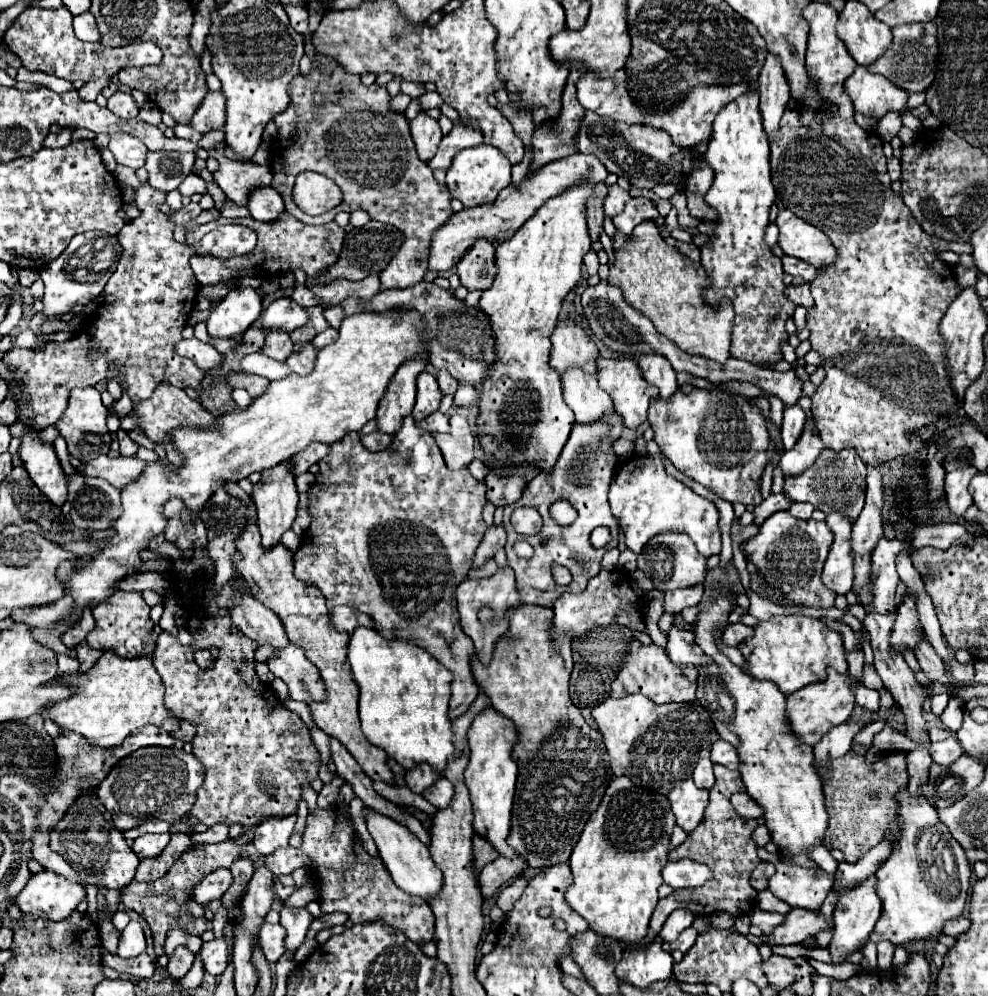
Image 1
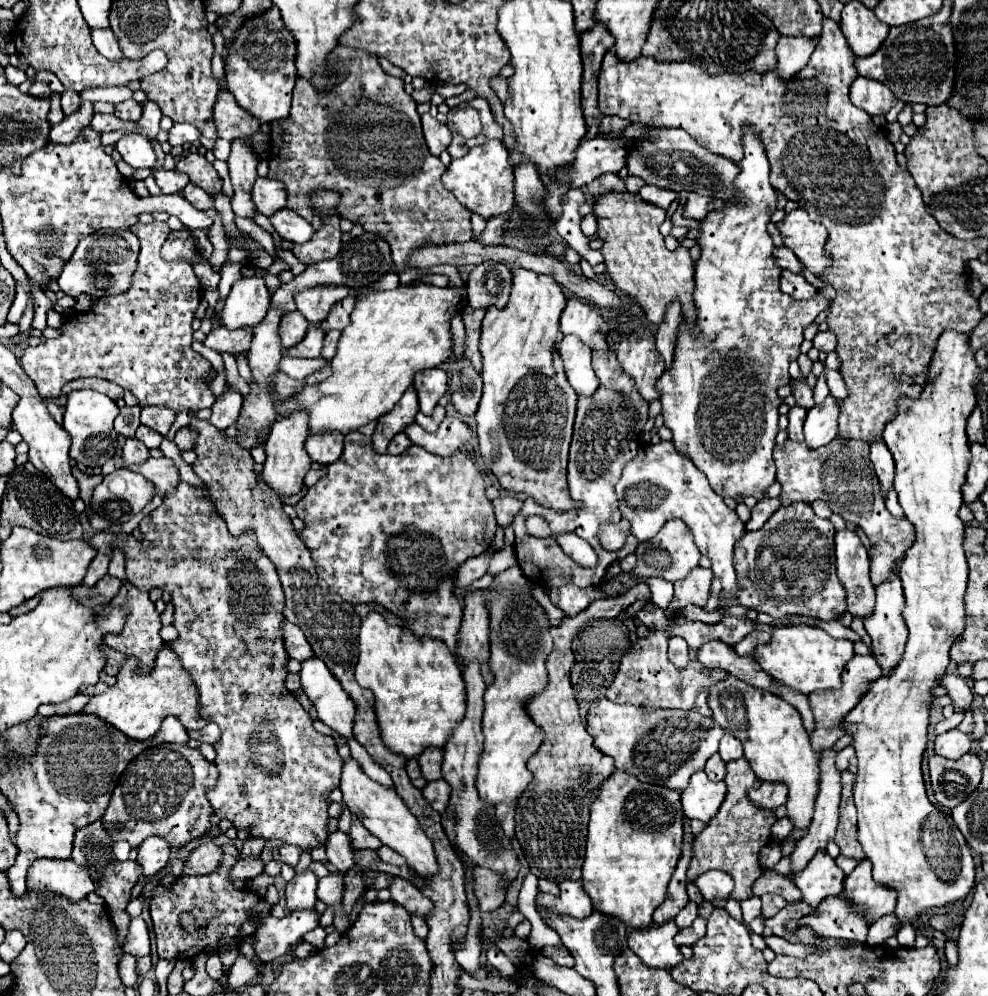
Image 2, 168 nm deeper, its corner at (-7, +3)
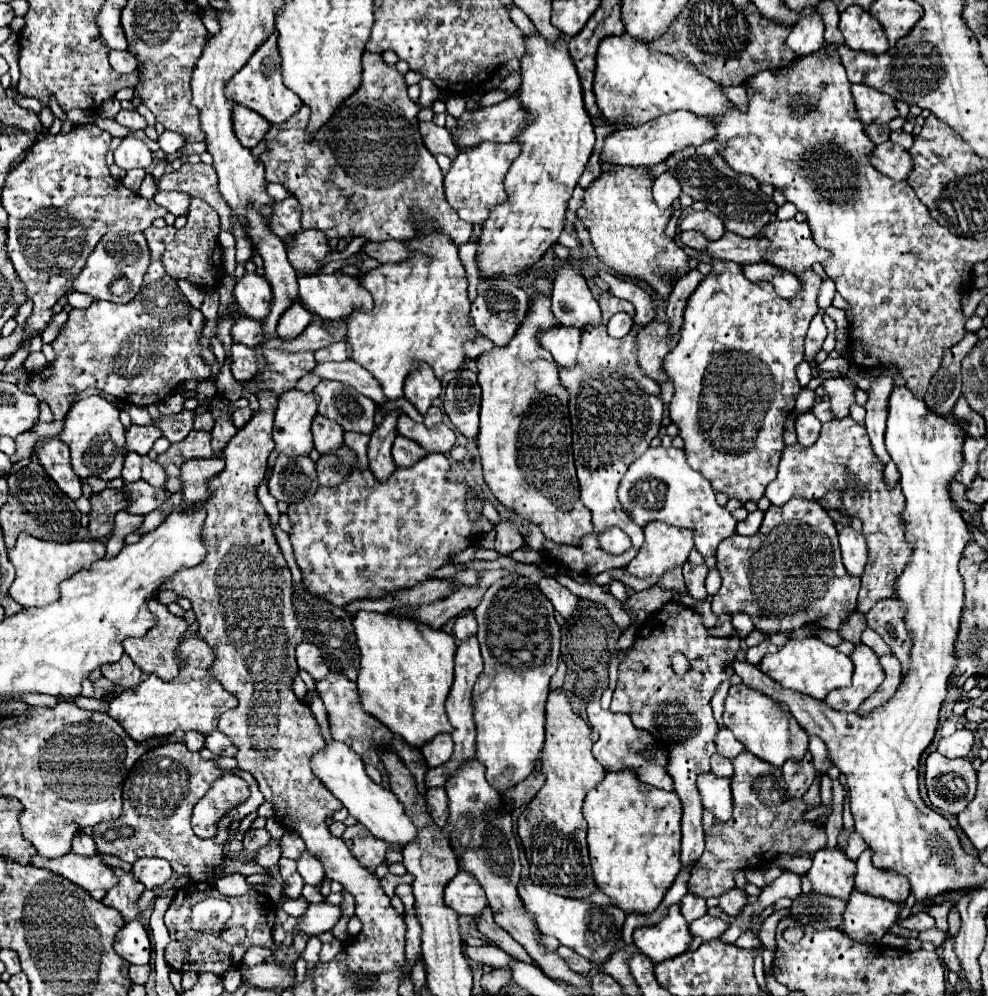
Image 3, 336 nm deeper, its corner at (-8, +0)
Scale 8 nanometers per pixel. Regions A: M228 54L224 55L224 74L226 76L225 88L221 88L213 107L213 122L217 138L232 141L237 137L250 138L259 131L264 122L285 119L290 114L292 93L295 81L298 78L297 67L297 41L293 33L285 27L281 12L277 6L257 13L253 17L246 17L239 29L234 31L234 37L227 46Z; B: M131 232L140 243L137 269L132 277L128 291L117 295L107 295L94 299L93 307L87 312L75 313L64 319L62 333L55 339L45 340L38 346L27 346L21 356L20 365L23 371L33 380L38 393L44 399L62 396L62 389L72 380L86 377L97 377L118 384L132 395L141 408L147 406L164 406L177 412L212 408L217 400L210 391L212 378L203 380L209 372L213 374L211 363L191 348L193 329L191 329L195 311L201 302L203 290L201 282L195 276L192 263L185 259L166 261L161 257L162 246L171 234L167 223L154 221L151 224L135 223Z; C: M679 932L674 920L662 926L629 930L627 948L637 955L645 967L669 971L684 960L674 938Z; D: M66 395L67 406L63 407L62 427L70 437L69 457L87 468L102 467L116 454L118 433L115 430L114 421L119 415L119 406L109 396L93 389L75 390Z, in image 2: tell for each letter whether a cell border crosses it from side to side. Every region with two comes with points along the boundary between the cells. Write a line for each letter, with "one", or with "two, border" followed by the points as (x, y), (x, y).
A: two, border (224, 88), (241, 107), (260, 124)
B: one
C: one
D: one

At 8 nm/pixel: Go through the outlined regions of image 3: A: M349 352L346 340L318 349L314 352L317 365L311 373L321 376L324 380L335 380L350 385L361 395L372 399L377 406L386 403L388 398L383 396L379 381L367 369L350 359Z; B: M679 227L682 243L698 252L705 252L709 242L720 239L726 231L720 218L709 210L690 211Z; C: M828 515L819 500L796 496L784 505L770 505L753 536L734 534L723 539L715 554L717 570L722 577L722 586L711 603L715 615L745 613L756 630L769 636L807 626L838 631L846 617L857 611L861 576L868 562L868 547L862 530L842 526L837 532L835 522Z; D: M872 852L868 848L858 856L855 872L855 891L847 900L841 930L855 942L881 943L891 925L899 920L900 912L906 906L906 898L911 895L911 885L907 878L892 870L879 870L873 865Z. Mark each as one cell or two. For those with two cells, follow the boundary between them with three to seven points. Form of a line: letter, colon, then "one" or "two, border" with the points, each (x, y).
A: two, border (348, 358), (332, 361), (317, 364)
B: two, border (682, 232), (684, 230), (700, 231), (709, 241)
C: two, border (838, 532), (838, 545), (843, 567), (850, 574), (860, 577)
D: two, border (855, 890), (888, 898), (895, 902), (904, 902)

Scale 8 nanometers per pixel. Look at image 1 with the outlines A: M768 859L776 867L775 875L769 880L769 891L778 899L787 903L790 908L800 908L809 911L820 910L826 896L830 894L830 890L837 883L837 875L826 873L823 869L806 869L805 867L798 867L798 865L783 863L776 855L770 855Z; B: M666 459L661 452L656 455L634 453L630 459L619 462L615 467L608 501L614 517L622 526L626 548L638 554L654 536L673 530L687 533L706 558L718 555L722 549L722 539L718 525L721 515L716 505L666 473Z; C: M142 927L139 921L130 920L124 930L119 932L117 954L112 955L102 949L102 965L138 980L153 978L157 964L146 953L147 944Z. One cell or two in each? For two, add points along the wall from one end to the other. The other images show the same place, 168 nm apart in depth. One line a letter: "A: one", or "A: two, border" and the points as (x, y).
A: one
B: one
C: two, border (145, 952), (130, 957), (122, 957), (116, 954)

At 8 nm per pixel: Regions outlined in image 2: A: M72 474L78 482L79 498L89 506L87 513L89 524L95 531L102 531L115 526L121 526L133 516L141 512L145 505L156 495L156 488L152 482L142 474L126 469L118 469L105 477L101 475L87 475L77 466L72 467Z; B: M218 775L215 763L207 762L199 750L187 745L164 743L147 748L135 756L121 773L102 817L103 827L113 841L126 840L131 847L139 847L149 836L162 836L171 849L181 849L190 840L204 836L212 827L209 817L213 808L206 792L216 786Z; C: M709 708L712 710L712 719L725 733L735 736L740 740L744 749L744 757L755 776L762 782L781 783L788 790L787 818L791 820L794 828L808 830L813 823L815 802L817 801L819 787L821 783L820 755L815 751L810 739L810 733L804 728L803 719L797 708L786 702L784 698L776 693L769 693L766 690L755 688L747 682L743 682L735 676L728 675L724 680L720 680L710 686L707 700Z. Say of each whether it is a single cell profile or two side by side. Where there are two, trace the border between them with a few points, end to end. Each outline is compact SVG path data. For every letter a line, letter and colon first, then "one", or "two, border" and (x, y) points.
A: two, border (102, 476), (101, 480), (92, 490), (89, 505)
B: one
C: one

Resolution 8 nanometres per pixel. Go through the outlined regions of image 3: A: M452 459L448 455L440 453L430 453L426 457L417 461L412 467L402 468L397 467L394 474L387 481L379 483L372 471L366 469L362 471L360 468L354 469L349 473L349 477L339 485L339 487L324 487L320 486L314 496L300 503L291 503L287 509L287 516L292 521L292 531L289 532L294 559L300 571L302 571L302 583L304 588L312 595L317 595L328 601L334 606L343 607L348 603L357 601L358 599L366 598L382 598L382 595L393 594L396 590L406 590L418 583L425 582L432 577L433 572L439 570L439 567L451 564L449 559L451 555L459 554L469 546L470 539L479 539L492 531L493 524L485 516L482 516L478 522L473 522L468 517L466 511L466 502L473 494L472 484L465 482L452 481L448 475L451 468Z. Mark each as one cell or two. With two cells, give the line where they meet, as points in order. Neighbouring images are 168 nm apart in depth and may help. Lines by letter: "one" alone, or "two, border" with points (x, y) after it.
A: one

